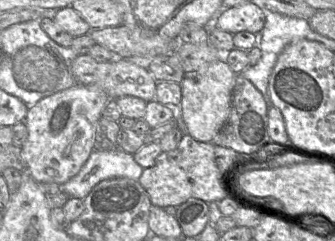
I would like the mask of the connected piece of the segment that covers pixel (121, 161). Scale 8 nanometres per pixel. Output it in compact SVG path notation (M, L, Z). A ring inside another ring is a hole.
M119 147L111 151L93 150L80 171L59 185L59 190L72 198L83 200L103 180L120 177L138 180L142 172L143 168L133 155Z

